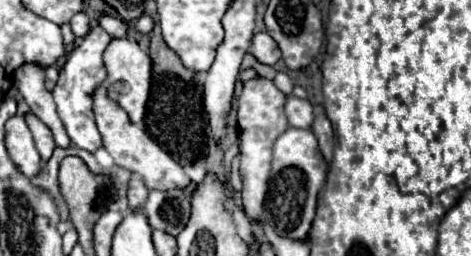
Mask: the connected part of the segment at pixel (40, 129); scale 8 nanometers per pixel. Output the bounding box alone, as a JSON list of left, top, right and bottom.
[25,114,55,162]

